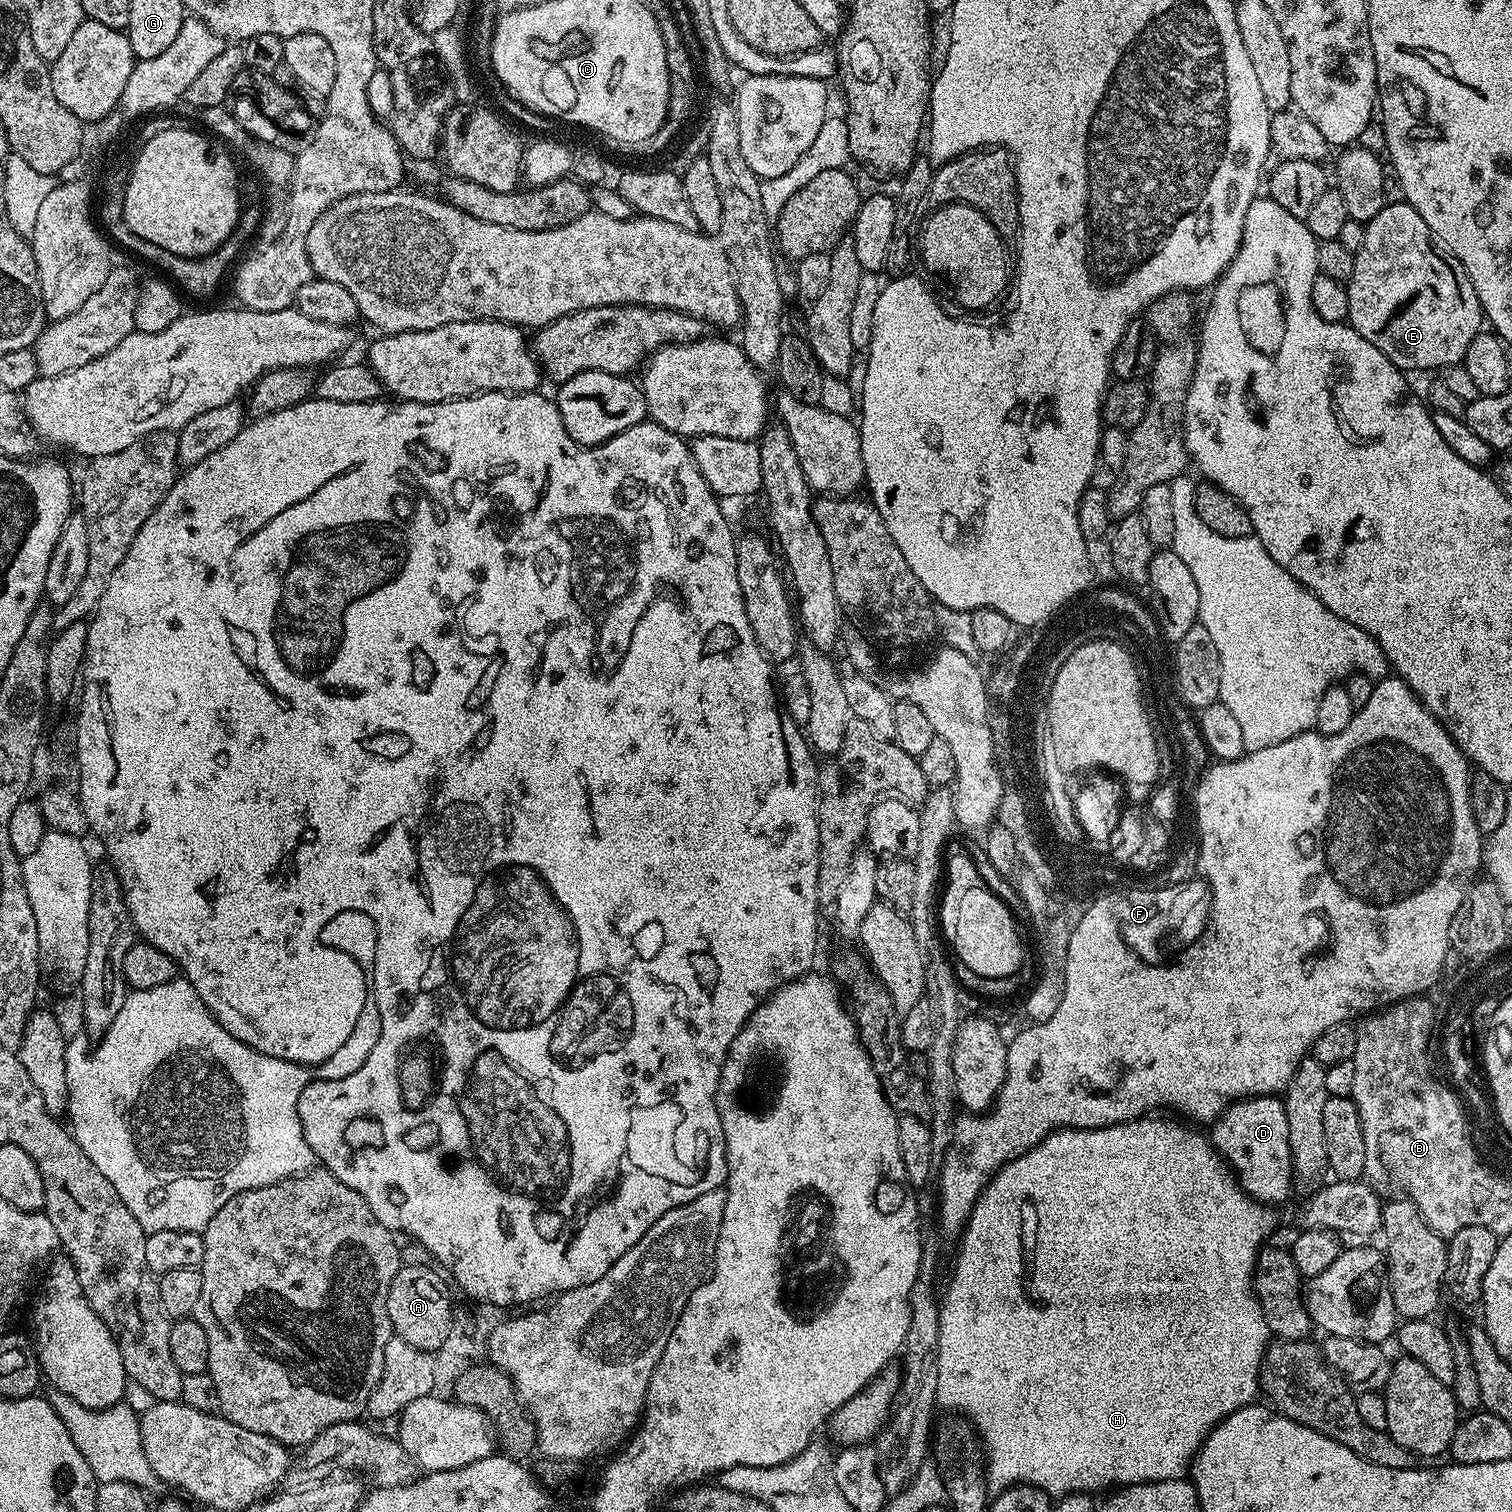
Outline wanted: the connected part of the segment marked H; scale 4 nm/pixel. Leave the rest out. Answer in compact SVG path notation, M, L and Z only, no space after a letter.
M1141 1118L1141 1119L1139 1119L1139 1120L1129 1120L1129 1121L1128 1121L1128 1123L1126 1123L1126 1124L1115 1124L1115 1125L1114 1125L1114 1126L1110 1126L1110 1127L1109 1127L1109 1128L1061 1128L1061 1129L1059 1129L1059 1130L1057 1130L1057 1131L1055 1131L1055 1132L1051 1132L1051 1133L1050 1133L1050 1135L1048 1135L1048 1136L1047 1136L1047 1138L1045 1138L1045 1140L1043 1140L1043 1142L1042 1142L1042 1143L1041 1143L1041 1144L1035 1144L1035 1145L1034 1145L1034 1147L1033 1147L1033 1148L1032 1148L1032 1149L1030 1149L1030 1151L1029 1151L1029 1152L1023 1152L1023 1154L1022 1154L1022 1155L1021 1155L1021 1156L1019 1156L1019 1157L1018 1157L1018 1158L1014 1158L1014 1159L1013 1159L1013 1160L1012 1160L1012 1161L1011 1161L1011 1162L1010 1162L1010 1163L1008 1163L1008 1164L1004 1164L1004 1165L1002 1165L1002 1167L1001 1167L1001 1168L999 1168L999 1170L998 1170L998 1171L996 1171L996 1173L994 1173L994 1175L993 1175L993 1176L992 1176L992 1181L991 1181L991 1182L990 1182L990 1183L989 1183L989 1184L987 1184L987 1185L986 1185L986 1187L985 1187L985 1188L983 1188L983 1189L982 1189L982 1191L980 1191L980 1197L978 1197L978 1198L977 1198L977 1199L976 1199L976 1203L975 1203L975 1204L973 1204L973 1206L972 1206L972 1212L971 1212L971 1214L969 1214L969 1216L968 1216L968 1223L967 1223L967 1224L965 1224L965 1226L964 1226L964 1230L963 1230L963 1233L962 1233L962 1235L961 1235L961 1236L960 1236L960 1237L959 1237L959 1240L960 1240L960 1239L961 1239L961 1240L960 1240L960 1249L958 1249L958 1250L957 1250L957 1252L956 1252L956 1265L954 1265L954 1266L953 1266L953 1268L952 1268L952 1277L950 1277L950 1278L949 1278L949 1280L948 1280L948 1289L946 1289L946 1290L945 1290L945 1292L944 1292L944 1300L943 1300L943 1292L942 1292L942 1303L941 1303L941 1304L940 1304L940 1305L939 1305L939 1310L940 1310L940 1329L939 1329L939 1330L938 1330L938 1390L937 1390L937 1391L936 1391L936 1402L937 1402L937 1405L939 1405L939 1407L940 1407L940 1408L941 1408L941 1409L943 1409L943 1408L953 1408L953 1410L954 1410L954 1411L956 1411L956 1412L953 1412L953 1413L956 1413L956 1414L959 1414L959 1415L960 1415L960 1416L961 1416L961 1417L964 1417L964 1418L967 1418L967 1419L968 1419L968 1420L969 1420L969 1421L970 1421L970 1423L971 1423L971 1425L972 1425L972 1427L973 1427L973 1429L975 1429L975 1431L976 1431L976 1432L977 1432L977 1433L978 1433L978 1436L979 1436L979 1439L980 1439L980 1440L981 1440L981 1441L982 1441L982 1448L983 1448L983 1451L984 1451L984 1452L985 1452L985 1453L986 1453L986 1479L987 1479L987 1482L988 1482L988 1486L989 1486L989 1489L992 1489L992 1490L1003 1490L1003 1489L1006 1489L1006 1488L1010 1488L1010 1487L1012 1487L1012 1485L1014 1485L1014 1484L1029 1484L1029 1485L1030 1485L1030 1486L1034 1486L1034 1487L1035 1487L1035 1488L1041 1488L1041 1489L1042 1489L1042 1490L1043 1490L1043 1491L1044 1491L1044 1492L1047 1492L1047 1493L1048 1493L1048 1495L1049 1495L1049 1496L1051 1496L1051 1497L1053 1497L1053 1498L1059 1498L1059 1497L1062 1497L1062 1496L1067 1496L1067 1495L1069 1495L1069 1494L1071 1494L1071 1493L1073 1493L1073 1492L1082 1492L1082 1493L1085 1493L1085 1494L1096 1494L1096 1491L1098 1491L1098 1490L1099 1490L1099 1488L1108 1488L1108 1487L1109 1487L1109 1488L1108 1488L1108 1489L1111 1489L1111 1488L1112 1488L1112 1487L1113 1487L1113 1486L1127 1486L1127 1485L1129 1485L1129 1484L1145 1484L1145 1483L1146 1483L1146 1482L1162 1482L1162 1481L1163 1481L1163 1480L1178 1480L1178 1479L1181 1479L1181 1478L1184 1478L1184 1477L1187 1477L1187 1476L1188 1476L1188 1475L1189 1475L1189 1472L1190 1472L1190 1465L1191 1465L1191 1463L1192 1463L1192 1461L1193 1461L1193 1460L1195 1460L1195 1458L1196 1458L1196 1454L1197 1454L1197 1452L1199 1452L1199 1451L1200 1451L1200 1445L1201 1445L1201 1444L1203 1444L1203 1443L1204 1443L1204 1439L1205 1439L1205 1438L1207 1438L1207 1436L1209 1436L1209 1434L1210 1434L1210 1433L1212 1433L1212 1431L1213 1431L1213 1430L1214 1430L1214 1429L1216 1429L1216 1428L1217 1428L1217 1427L1218 1427L1218 1426L1219 1426L1219 1424L1220 1424L1220 1423L1221 1423L1221 1422L1222 1422L1222 1421L1223 1421L1223 1420L1224 1420L1224 1419L1225 1419L1225 1418L1226 1418L1226 1417L1228 1417L1228 1416L1229 1416L1229 1415L1230 1415L1230 1414L1234 1414L1234 1413L1235 1413L1235 1412L1237 1412L1237 1411L1238 1411L1238 1410L1242 1410L1242 1409L1243 1409L1243 1408L1244 1408L1244 1407L1246 1407L1246 1405L1248 1405L1248 1404L1251 1404L1251 1403L1253 1403L1253 1401L1255 1401L1255 1400L1256 1400L1256 1399L1257 1399L1257 1396L1258 1396L1258 1393L1259 1393L1259 1392L1260 1392L1260 1364L1261 1364L1261 1363L1262 1363L1262 1361L1264 1361L1264 1351L1265 1351L1265 1350L1266 1350L1266 1349L1267 1349L1267 1348L1268 1348L1268 1345L1269 1345L1269 1343L1270 1343L1270 1333L1269 1333L1269 1330L1268 1330L1268 1327L1267 1327L1267 1326L1266 1326L1266 1318L1265 1318L1265 1317L1264 1317L1264 1315L1263 1315L1263 1314L1262 1314L1262 1310L1261 1310L1261 1309L1260 1309L1260 1303L1259 1303L1259 1302L1258 1302L1258 1298L1257 1298L1257 1297L1256 1297L1256 1294L1255 1294L1255 1292L1253 1292L1253 1290L1252 1290L1252 1277L1253 1277L1253 1275L1254 1275L1254 1273L1255 1273L1255 1271L1256 1271L1256 1258L1257 1258L1257 1256L1259 1256L1259 1254L1260 1254L1260 1250L1261 1250L1261 1248L1263 1248L1263 1247L1265 1247L1265 1244L1266 1244L1266 1241L1267 1241L1267 1240L1264 1240L1264 1239L1266 1239L1266 1238L1267 1238L1267 1236L1268 1236L1268 1235L1270 1235L1270 1234L1271 1234L1271 1232L1272 1232L1272 1227L1274 1227L1274 1226L1275 1226L1275 1224L1276 1224L1276 1216L1275 1216L1275 1214L1274 1214L1274 1213L1272 1213L1272 1212L1275 1212L1275 1211L1273 1211L1273 1209L1272 1209L1272 1208L1271 1208L1271 1207L1268 1207L1268 1206L1265 1206L1265 1205L1263 1205L1263 1204L1261 1204L1261 1203L1260 1203L1260 1201L1259 1201L1259 1200L1254 1200L1254 1199L1252 1199L1252 1197L1251 1197L1251 1196L1247 1196L1247 1194L1245 1194L1245 1193L1244 1193L1244 1190L1243 1190L1243 1188L1241 1188L1241 1187L1240 1187L1240 1185L1239 1185L1239 1183L1238 1183L1238 1181L1237 1181L1237 1179L1236 1179L1236 1177L1235 1177L1235 1175L1233 1175L1233 1173L1232 1173L1232 1172L1231 1172L1231 1171L1230 1171L1230 1169L1229 1169L1229 1167L1228 1167L1228 1165L1227 1165L1227 1164L1225 1164L1225 1163L1224 1163L1224 1161L1223 1161L1223 1159L1222 1159L1222 1157L1221 1157L1221 1155L1220 1155L1220 1153L1219 1153L1219 1152L1217 1152L1217 1151L1216 1151L1216 1149L1215 1149L1215 1148L1213 1148L1213 1147L1212 1147L1212 1145L1211 1145L1211 1143L1209 1143L1209 1141L1208 1141L1208 1140L1207 1140L1207 1139L1205 1139L1205 1137L1204 1137L1204 1140L1203 1140L1203 1138L1202 1138L1202 1137L1200 1137L1200 1136L1198 1136L1198 1135L1197 1135L1197 1134L1196 1134L1196 1133L1194 1133L1194 1132L1190 1132L1190 1131L1188 1131L1188 1130L1182 1130L1182 1129L1181 1129L1181 1128L1180 1128L1180 1127L1178 1127L1178 1126L1172 1126L1172 1125L1170 1125L1170 1124L1167 1124L1167 1122L1166 1122L1166 1121L1164 1121L1164 1120L1152 1120L1152 1119L1156 1119L1156 1118Z

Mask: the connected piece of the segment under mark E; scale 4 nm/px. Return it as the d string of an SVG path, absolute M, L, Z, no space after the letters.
M1407 202L1385 203L1384 208L1374 214L1374 218L1366 221L1364 229L1366 242L1362 242L1362 250L1354 253L1354 274L1346 282L1350 302L1347 323L1358 334L1362 334L1370 346L1378 346L1378 350L1382 350L1382 354L1386 354L1386 358L1390 358L1390 362L1401 370L1439 370L1447 364L1461 363L1466 346L1470 346L1473 338L1481 332L1486 320L1466 270L1456 263L1453 256L1441 251L1430 226L1422 222L1422 214L1418 214L1418 210Z

